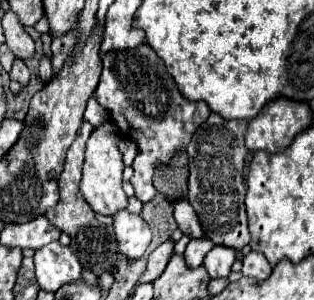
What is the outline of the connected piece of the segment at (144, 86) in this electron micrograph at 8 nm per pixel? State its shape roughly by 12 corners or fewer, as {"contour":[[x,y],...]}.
{"contour":[[146,43],[102,55],[94,97],[136,143],[136,197],[210,115]]}

